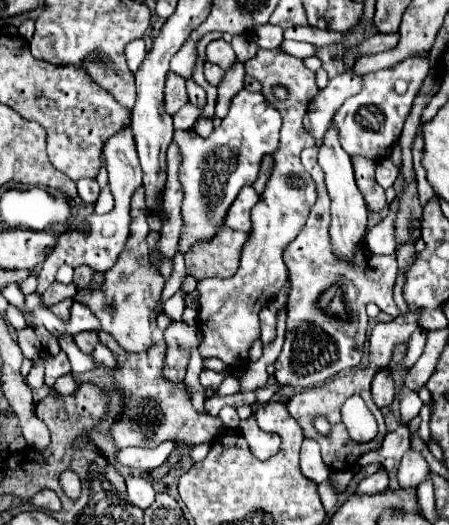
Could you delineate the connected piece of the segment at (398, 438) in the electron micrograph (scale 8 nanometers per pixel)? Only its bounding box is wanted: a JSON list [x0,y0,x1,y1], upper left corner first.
[358,426,410,489]

